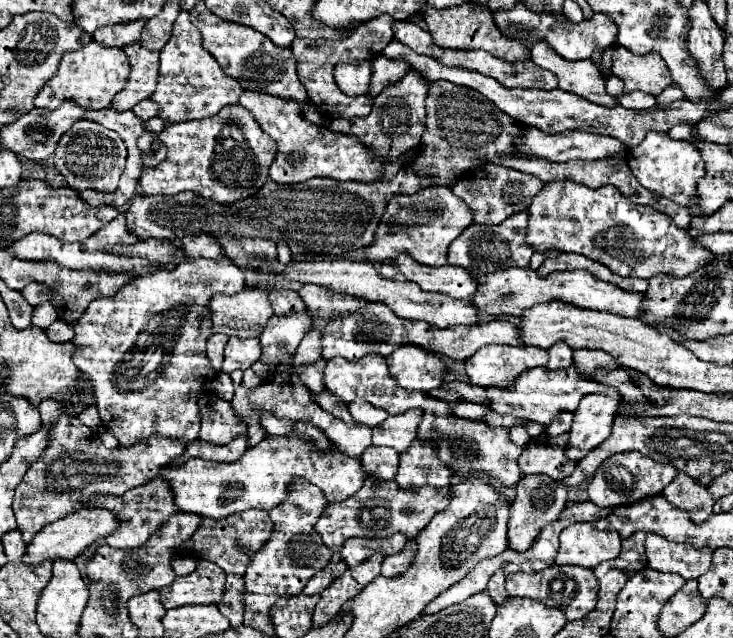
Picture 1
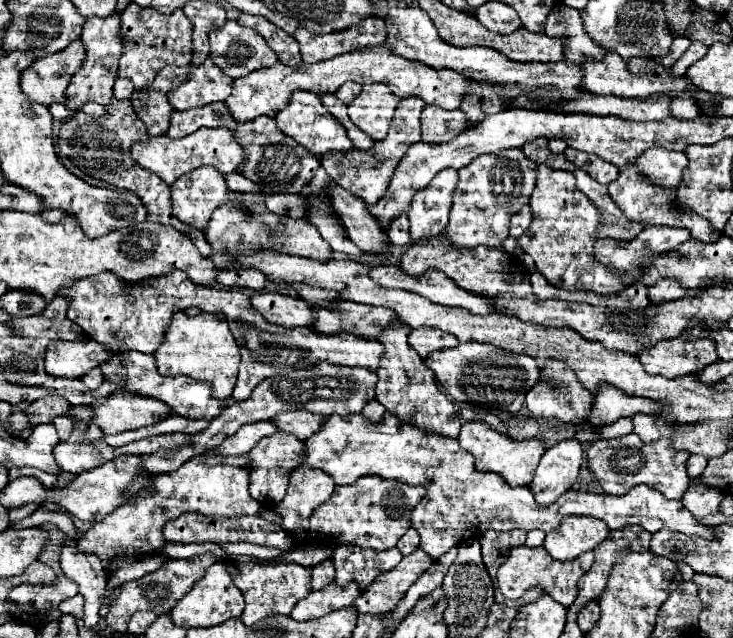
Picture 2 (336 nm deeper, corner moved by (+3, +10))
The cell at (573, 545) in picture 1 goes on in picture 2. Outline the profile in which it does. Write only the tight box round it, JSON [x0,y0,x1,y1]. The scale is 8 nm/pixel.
[544,516,608,560]

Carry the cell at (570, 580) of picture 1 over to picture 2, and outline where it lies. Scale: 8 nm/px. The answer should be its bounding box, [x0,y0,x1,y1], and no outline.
[498,546,595,606]

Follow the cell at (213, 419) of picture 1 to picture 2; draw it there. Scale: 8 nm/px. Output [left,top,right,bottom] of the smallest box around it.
[274,410,326,440]

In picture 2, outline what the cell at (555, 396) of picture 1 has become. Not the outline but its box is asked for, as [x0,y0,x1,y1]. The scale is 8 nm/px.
[590,386,654,426]

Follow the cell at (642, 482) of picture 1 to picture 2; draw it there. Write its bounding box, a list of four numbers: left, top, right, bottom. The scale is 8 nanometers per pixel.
[588,432,690,500]

